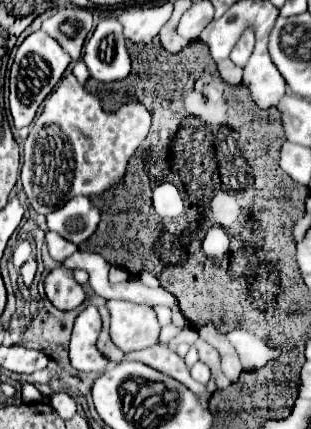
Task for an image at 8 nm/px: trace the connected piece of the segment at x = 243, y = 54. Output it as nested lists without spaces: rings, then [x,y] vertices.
[[[245,32],[241,36],[241,40],[239,40],[239,44],[233,48],[231,60],[235,64],[239,64],[239,66],[245,66],[247,60],[249,60],[249,56],[251,56],[251,52],[253,52],[253,44],[255,44],[255,38],[251,36],[251,32]]]

